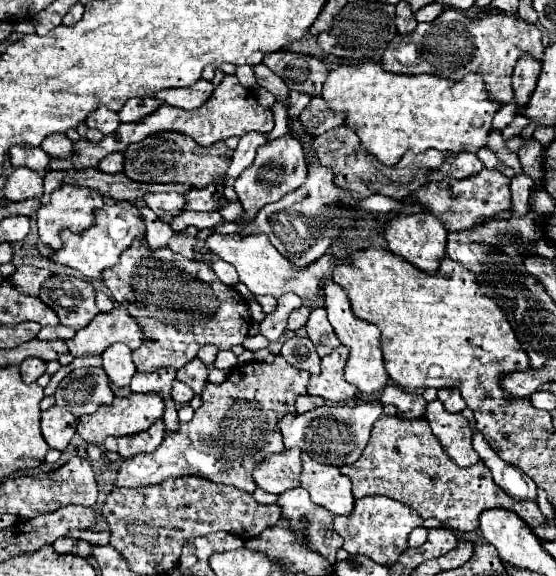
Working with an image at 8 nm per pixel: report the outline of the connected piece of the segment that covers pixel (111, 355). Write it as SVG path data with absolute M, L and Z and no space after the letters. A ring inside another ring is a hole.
M112 344L104 350L104 372L116 386L128 386L136 374L134 362L130 358L130 348L126 344Z

